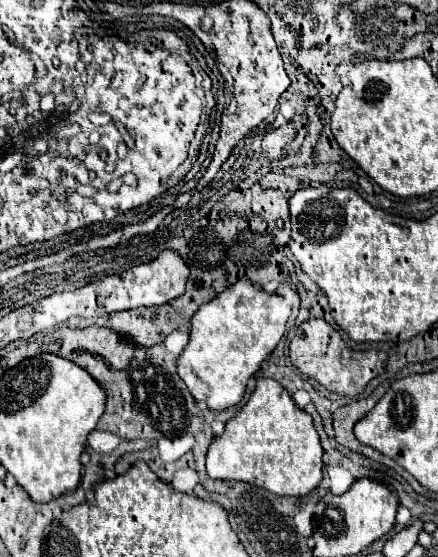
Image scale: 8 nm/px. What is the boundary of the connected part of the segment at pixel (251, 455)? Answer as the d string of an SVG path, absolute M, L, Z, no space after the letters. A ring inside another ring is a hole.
M257 379L247 405L227 421L225 433L215 437L207 453L211 479L245 481L275 495L303 497L323 479L323 447L313 427L313 417L299 409L293 397L275 379Z

